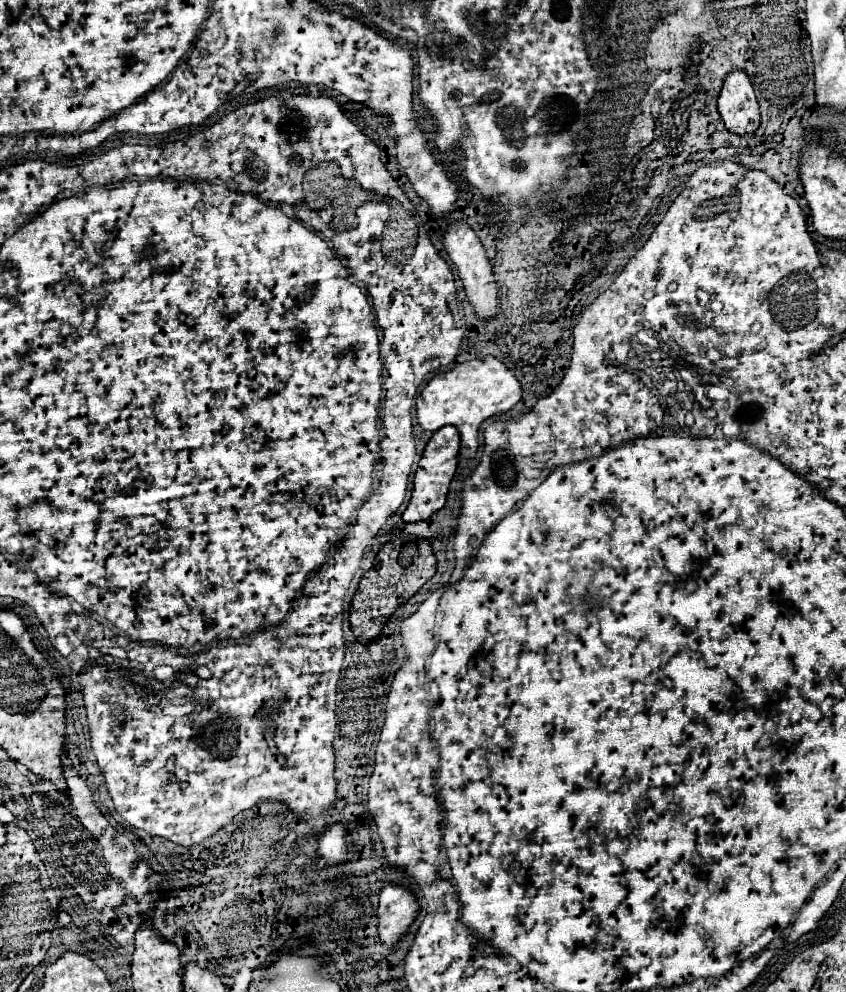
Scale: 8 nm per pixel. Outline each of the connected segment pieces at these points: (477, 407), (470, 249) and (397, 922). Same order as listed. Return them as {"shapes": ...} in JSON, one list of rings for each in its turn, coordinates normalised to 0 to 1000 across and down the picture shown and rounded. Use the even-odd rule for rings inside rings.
{"shapes":[[[[574,358],[565,360],[558,364],[541,366],[532,374],[518,376],[499,394],[499,398],[492,404],[492,416],[494,416],[494,426],[499,432],[515,434],[525,428],[539,428],[546,441],[546,451],[544,459],[546,461],[560,461],[565,455],[565,432],[567,426],[586,416],[605,412],[615,400],[617,392],[608,376],[586,360]]],[[[537,223],[530,227],[525,239],[522,239],[522,247],[530,255],[530,259],[534,261],[534,265],[541,269],[541,279],[546,281],[548,293],[556,301],[556,305],[560,307],[565,320],[584,320],[591,311],[589,311],[589,289],[584,285],[584,277],[582,277],[582,267],[574,259],[574,253],[565,241],[565,237],[560,235],[560,231],[556,227],[551,227],[548,223]]],[[[456,892],[449,898],[449,912],[447,912],[449,949],[456,955],[466,955],[468,949],[482,939],[492,922],[494,922],[492,904],[473,892]]]]}

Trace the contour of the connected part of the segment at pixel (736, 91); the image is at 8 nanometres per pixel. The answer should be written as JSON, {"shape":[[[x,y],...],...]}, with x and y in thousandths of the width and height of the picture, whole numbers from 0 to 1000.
{"shape":[[[870,70],[858,76],[849,98],[849,114],[865,134],[889,134],[898,126],[896,102],[887,78],[879,72]]]}

